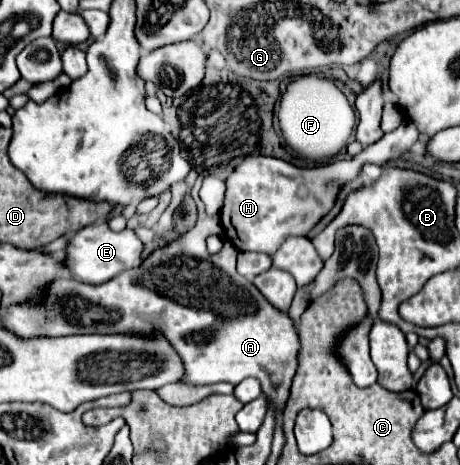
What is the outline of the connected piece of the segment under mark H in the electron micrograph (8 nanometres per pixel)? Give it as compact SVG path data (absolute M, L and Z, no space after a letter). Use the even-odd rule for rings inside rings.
M405 120L395 132L367 146L351 160L337 160L317 168L297 168L273 156L247 156L225 180L227 192L221 208L221 226L225 238L241 252L265 252L273 256L287 236L307 236L313 226L335 206L343 184L357 178L365 164L387 166L409 152L419 140L415 124Z

